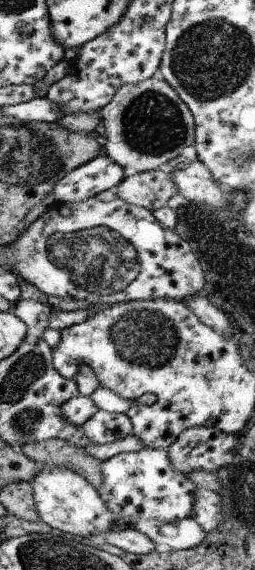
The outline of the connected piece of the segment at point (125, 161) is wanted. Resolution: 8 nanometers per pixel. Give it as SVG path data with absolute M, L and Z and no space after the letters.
M158 71L149 80L119 88L113 100L100 110L100 117L106 133L102 154L123 170L133 168L137 173L143 173L167 167L169 161L181 156L184 148L195 144L191 110Z

